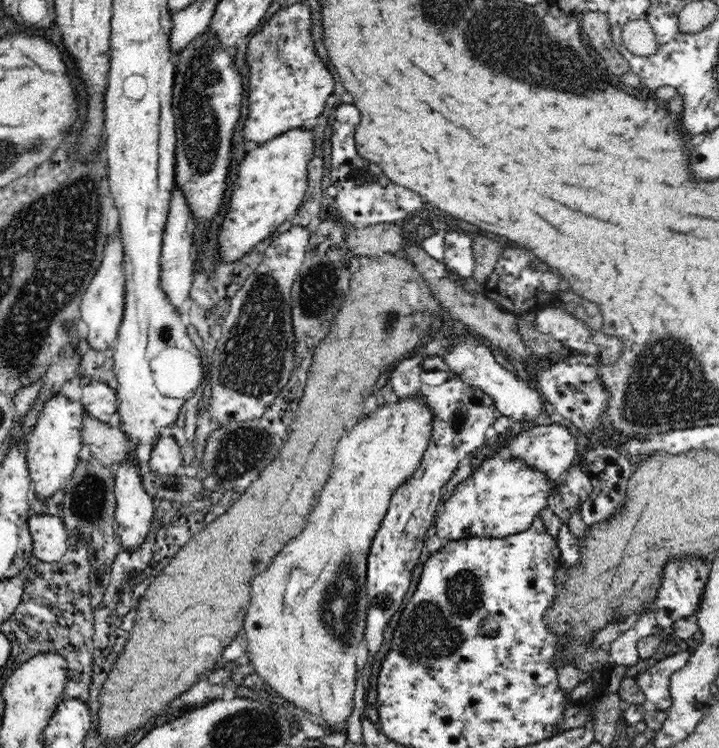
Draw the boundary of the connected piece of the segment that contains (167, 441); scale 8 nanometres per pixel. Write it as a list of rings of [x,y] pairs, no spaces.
[[[158,438],[151,452],[150,469],[160,475],[175,475],[182,462],[181,447],[174,442],[174,438]]]

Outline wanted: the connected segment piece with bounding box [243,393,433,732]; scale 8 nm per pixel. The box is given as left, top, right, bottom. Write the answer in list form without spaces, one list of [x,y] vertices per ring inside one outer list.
[[[410,396],[406,400],[398,400],[378,407],[377,410],[369,417],[366,415],[358,421],[339,441],[334,452],[333,465],[330,476],[324,484],[324,488],[320,491],[319,499],[313,506],[308,515],[304,530],[289,541],[286,547],[271,560],[266,569],[261,571],[254,577],[251,588],[251,604],[248,607],[245,619],[243,620],[243,629],[247,634],[249,643],[247,646],[247,654],[249,662],[252,663],[254,669],[264,682],[270,685],[278,694],[282,694],[286,700],[290,700],[294,706],[314,714],[314,716],[322,716],[326,720],[326,724],[338,732],[346,730],[346,720],[352,714],[352,696],[356,686],[356,652],[358,646],[362,642],[364,630],[367,623],[367,610],[369,607],[367,601],[367,558],[372,544],[375,539],[376,531],[379,530],[380,523],[383,521],[384,515],[388,512],[392,495],[405,480],[408,480],[414,471],[420,466],[424,451],[430,442],[432,436],[432,411],[427,405],[427,401],[423,400],[423,396]]]

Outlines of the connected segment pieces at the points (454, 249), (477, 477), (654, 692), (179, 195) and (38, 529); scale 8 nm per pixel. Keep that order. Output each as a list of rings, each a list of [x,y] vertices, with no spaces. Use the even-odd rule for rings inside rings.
[[[449,232],[445,234],[444,259],[446,267],[458,272],[464,279],[473,276],[476,269],[473,240],[466,234]]]
[[[496,454],[487,458],[473,470],[471,476],[461,481],[453,490],[451,497],[443,503],[444,510],[436,517],[437,535],[445,542],[471,539],[474,537],[500,538],[528,530],[540,512],[556,492],[556,483],[550,481],[546,474],[536,467],[528,467],[528,464],[520,459],[503,460]]]
[[[684,647],[682,652],[664,658],[660,664],[649,666],[644,672],[636,674],[636,682],[645,694],[650,708],[665,711],[671,705],[670,676],[684,668],[692,653],[693,650],[688,651],[688,648]]]
[[[176,182],[170,198],[168,220],[165,221],[164,234],[162,234],[160,290],[164,291],[165,298],[177,309],[177,312],[181,311],[184,300],[189,296],[195,274],[195,228],[195,215],[191,212],[190,204],[187,204],[186,193]]]
[[[37,513],[29,516],[28,526],[33,539],[33,552],[38,560],[56,562],[68,548],[70,534],[58,516]]]

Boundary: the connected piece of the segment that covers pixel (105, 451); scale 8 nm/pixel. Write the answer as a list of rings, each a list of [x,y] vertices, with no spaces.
[[[84,412],[84,422],[80,431],[83,444],[90,446],[92,455],[104,466],[120,464],[126,458],[134,457],[133,444],[121,428],[110,427],[108,423]]]

